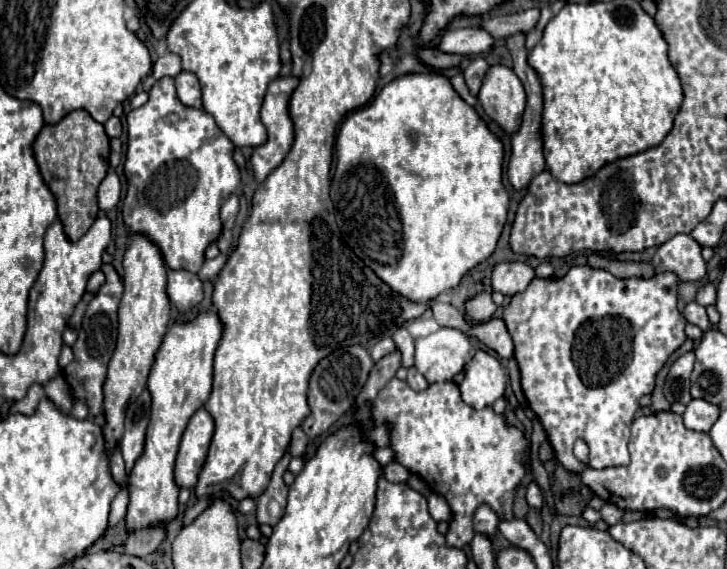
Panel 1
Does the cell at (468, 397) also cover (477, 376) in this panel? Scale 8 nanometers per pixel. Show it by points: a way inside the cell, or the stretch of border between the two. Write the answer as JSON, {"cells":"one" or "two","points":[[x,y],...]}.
{"cells":"one","points":[[481,390]]}

